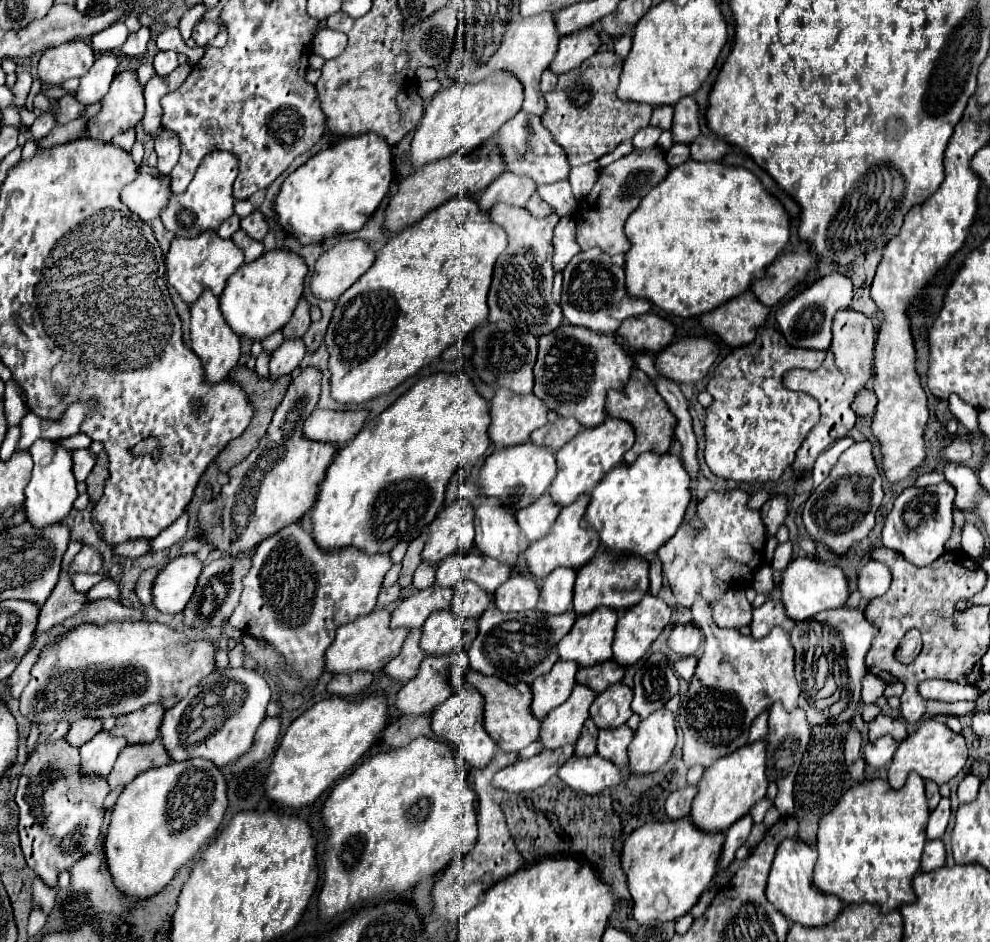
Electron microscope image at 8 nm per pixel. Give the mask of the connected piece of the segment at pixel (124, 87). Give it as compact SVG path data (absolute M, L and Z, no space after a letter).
M135 70L119 72L111 84L109 94L101 100L97 116L85 124L85 138L111 142L113 136L131 130L145 114L143 84L137 82Z

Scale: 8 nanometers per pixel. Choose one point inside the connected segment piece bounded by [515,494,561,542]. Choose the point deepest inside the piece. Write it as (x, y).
(535, 521)

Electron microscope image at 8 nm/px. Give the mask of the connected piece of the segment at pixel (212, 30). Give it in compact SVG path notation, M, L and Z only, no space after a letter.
M199 20L199 22L195 24L195 28L193 28L193 36L191 36L191 38L193 38L199 46L203 46L203 44L207 44L209 40L213 40L217 34L219 34L219 24L217 24L217 22Z

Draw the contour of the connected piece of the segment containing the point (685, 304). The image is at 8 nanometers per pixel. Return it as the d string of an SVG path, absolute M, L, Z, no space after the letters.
M687 160L677 168L671 168L669 174L665 176L663 182L659 182L653 190L649 190L645 194L645 198L641 200L641 204L637 206L637 210L633 210L629 214L629 218L625 220L625 236L629 240L629 250L625 252L625 286L627 292L633 298L645 298L649 302L653 302L659 310L673 314L673 316L681 316L681 318L689 318L689 316L699 316L705 314L721 304L725 304L727 300L735 298L737 294L743 294L745 290L749 290L751 280L753 278L763 278L765 276L765 268L777 258L777 254L787 246L789 242L789 216L785 212L785 208L781 206L781 202L777 198L773 198L759 182L759 178L755 174L751 174L747 168L735 168L735 166L725 166L721 162L695 162L695 160Z

